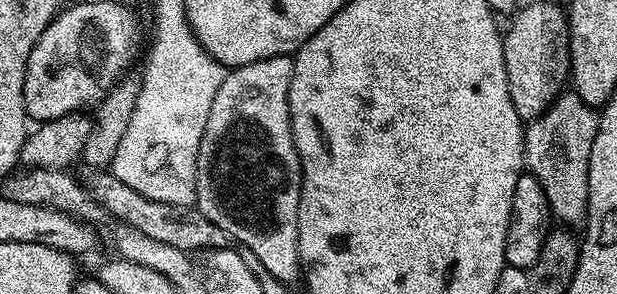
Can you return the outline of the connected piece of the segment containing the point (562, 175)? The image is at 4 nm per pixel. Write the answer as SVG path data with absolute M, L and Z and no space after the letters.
M572 92L562 93L548 112L526 125L525 168L536 176L548 198L552 217L569 228L580 227L589 211L589 168L591 146L598 132L596 109Z

